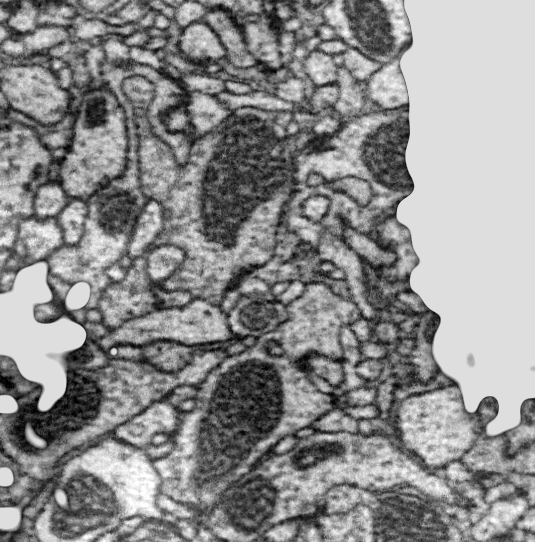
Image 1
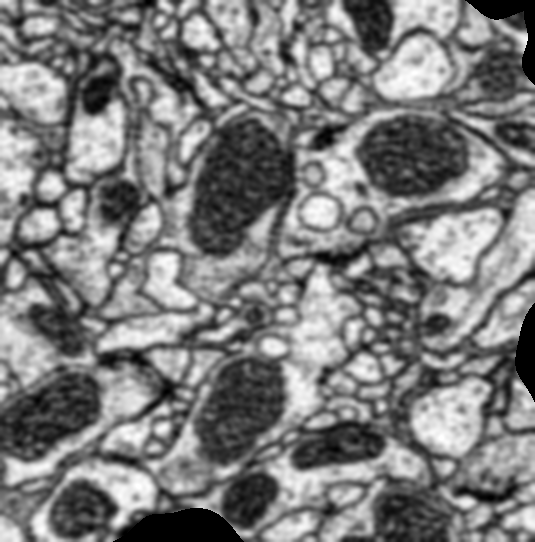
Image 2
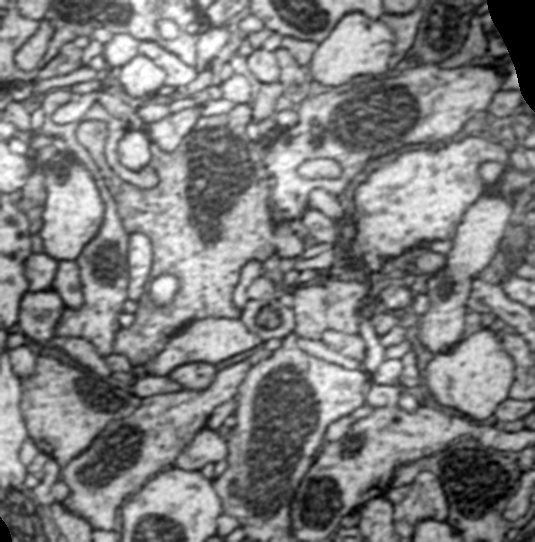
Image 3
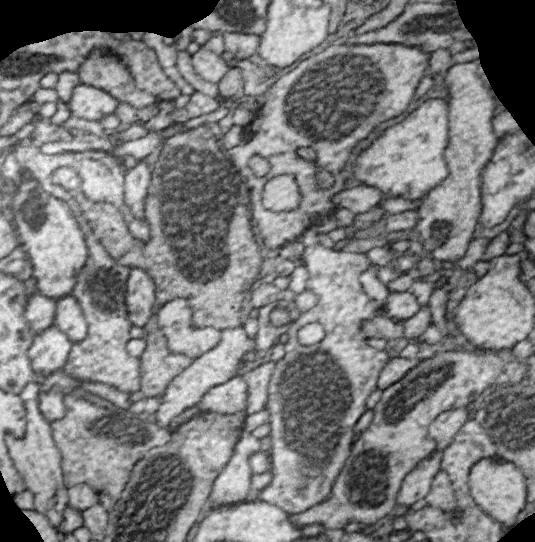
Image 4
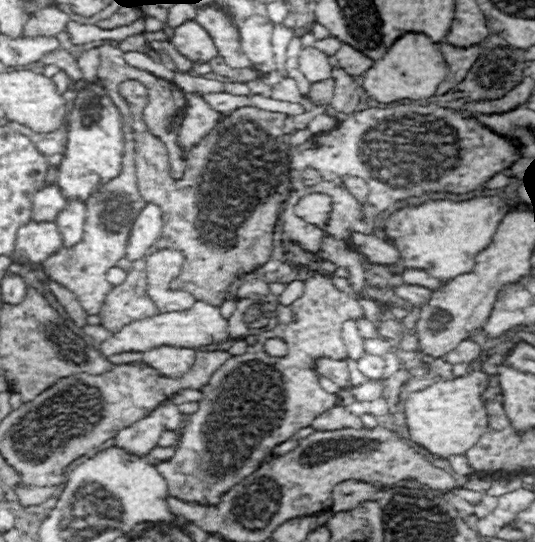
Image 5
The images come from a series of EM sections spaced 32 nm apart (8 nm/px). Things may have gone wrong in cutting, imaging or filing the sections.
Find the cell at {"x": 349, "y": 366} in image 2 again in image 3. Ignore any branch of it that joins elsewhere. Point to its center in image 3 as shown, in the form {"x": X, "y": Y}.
{"x": 398, "y": 333}

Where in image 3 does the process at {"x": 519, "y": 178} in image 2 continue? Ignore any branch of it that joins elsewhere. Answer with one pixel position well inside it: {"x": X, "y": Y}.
{"x": 505, "y": 103}

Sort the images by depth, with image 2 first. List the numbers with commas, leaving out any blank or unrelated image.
2, 4, 5, 1, 3

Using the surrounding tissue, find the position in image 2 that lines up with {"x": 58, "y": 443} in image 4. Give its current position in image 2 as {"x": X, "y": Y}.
{"x": 0, "y": 313}

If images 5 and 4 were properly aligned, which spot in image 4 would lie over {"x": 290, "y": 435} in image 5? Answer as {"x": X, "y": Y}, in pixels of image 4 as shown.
{"x": 366, "y": 404}

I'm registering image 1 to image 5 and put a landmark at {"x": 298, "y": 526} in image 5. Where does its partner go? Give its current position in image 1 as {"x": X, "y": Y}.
{"x": 290, "y": 527}

